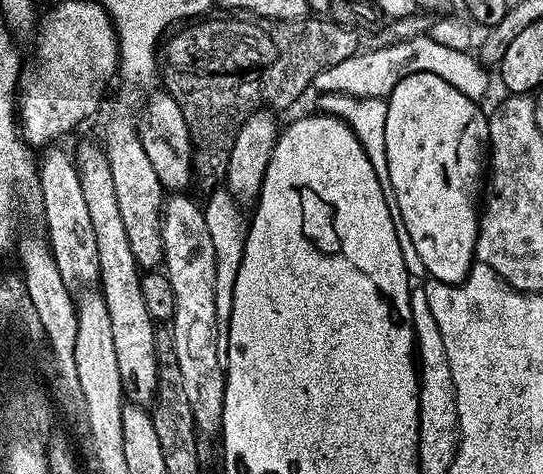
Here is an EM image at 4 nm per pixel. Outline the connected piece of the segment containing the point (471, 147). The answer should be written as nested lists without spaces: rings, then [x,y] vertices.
[[[427,72],[403,77],[387,96],[386,159],[395,211],[411,251],[413,246],[418,261],[429,270],[428,278],[439,283],[462,283],[477,253],[479,191],[477,195],[476,175],[480,171],[482,174],[489,145],[489,121],[486,112],[477,107],[480,106],[474,100],[459,93],[443,77]]]

